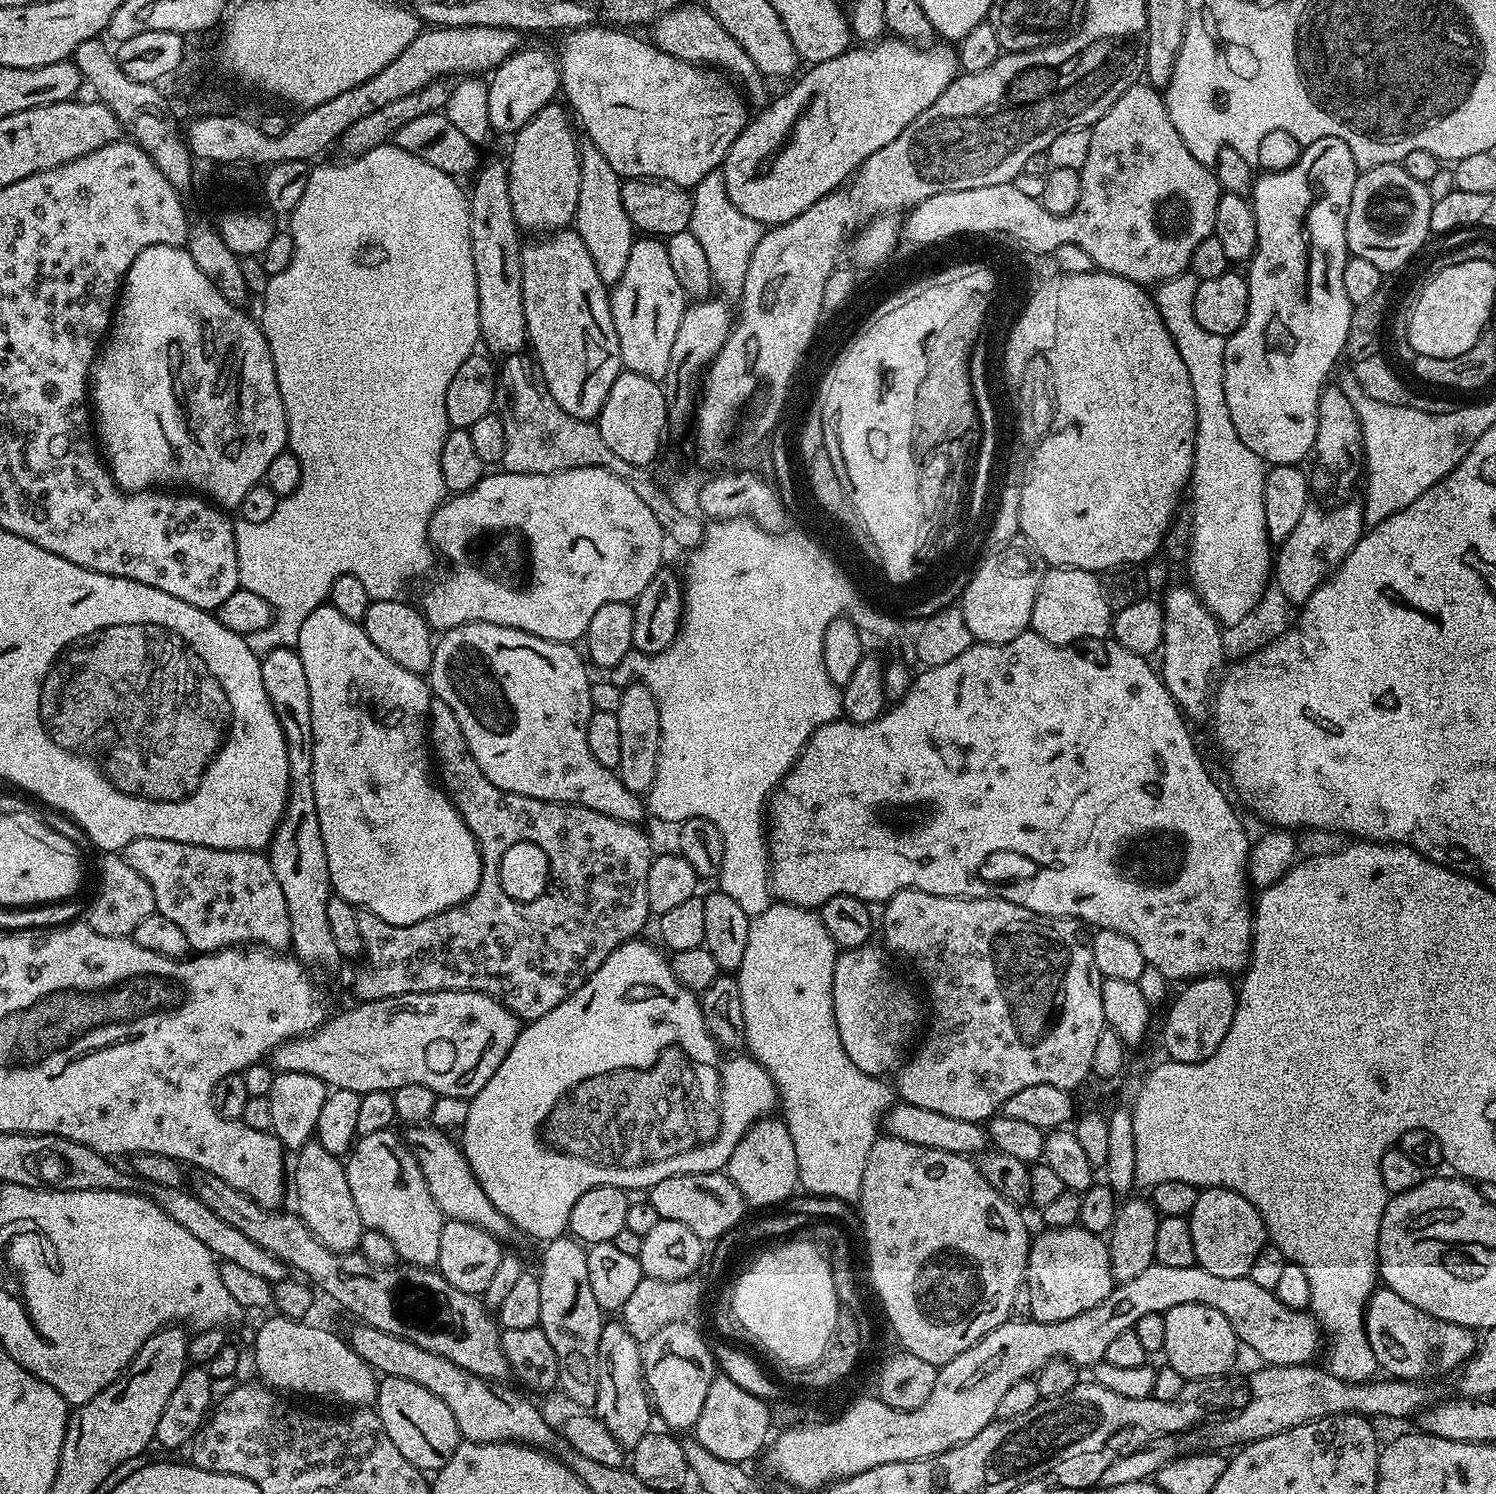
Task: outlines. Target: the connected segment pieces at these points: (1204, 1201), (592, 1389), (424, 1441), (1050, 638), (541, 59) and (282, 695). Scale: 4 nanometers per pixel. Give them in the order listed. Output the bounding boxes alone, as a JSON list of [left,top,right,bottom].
[[1187,1188,1268,1278],[538,1238,602,1410],[374,1374,462,1474],[1031,566,1114,646],[488,48,561,133],[260,647,312,766]]

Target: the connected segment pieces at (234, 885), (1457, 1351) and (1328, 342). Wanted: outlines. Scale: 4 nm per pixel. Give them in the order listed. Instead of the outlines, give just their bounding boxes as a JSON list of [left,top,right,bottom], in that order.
[[122,836,291,953],[1364,1286,1478,1382],[1223,136,1360,464]]

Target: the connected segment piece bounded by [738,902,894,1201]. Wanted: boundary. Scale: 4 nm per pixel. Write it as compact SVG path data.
M783 902L769 903L766 911L751 917L748 925L746 954L742 954L742 966L738 970L738 1008L742 1036L745 1041L748 1039L751 1059L762 1065L772 1079L779 1107L784 1107L782 1119L794 1142L799 1187L816 1196L855 1201L860 1195L862 1170L866 1170L870 1146L878 1138L876 1115L887 1113L892 1107L894 1092L883 1084L883 1079L858 1070L844 1049L832 997L837 955L835 942L826 934L826 926L822 926L813 909Z

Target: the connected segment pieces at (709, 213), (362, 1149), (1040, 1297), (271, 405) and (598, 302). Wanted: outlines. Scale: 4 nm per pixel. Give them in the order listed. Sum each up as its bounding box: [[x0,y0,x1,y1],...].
[[688,192,766,298],[346,1130,446,1270],[1026,1226,1114,1324],[90,244,288,506],[520,230,622,422]]

